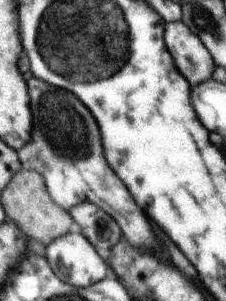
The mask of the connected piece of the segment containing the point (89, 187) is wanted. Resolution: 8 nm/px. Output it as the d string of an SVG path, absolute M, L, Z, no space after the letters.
M39 78L29 79L27 89L33 113L33 133L31 141L18 150L23 169L41 173L49 195L63 209L76 208L84 202L95 203L105 213L117 217L117 225L125 229L125 237L129 237L133 245L159 249L159 241L153 235L143 211L105 160L99 125L91 111L73 93L53 87Z

